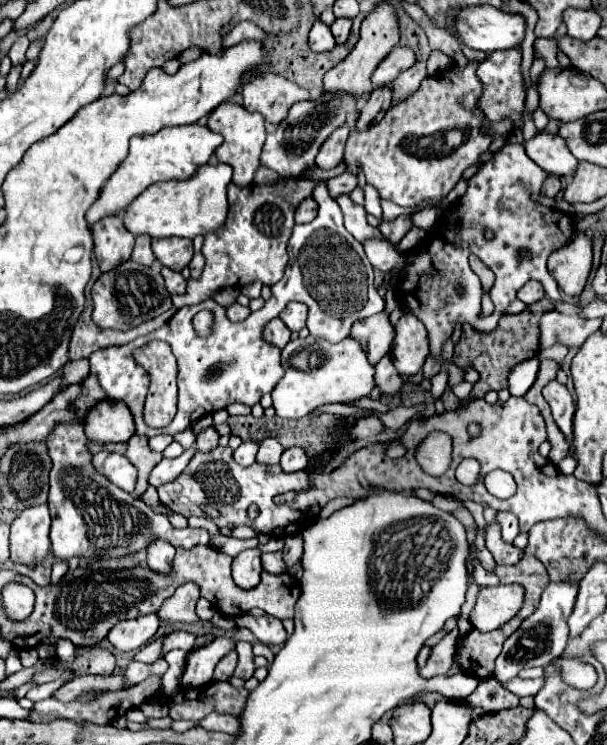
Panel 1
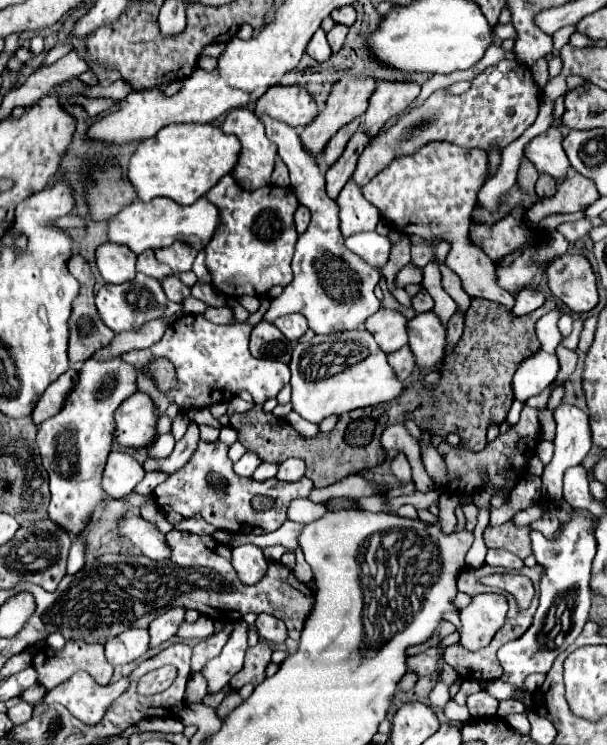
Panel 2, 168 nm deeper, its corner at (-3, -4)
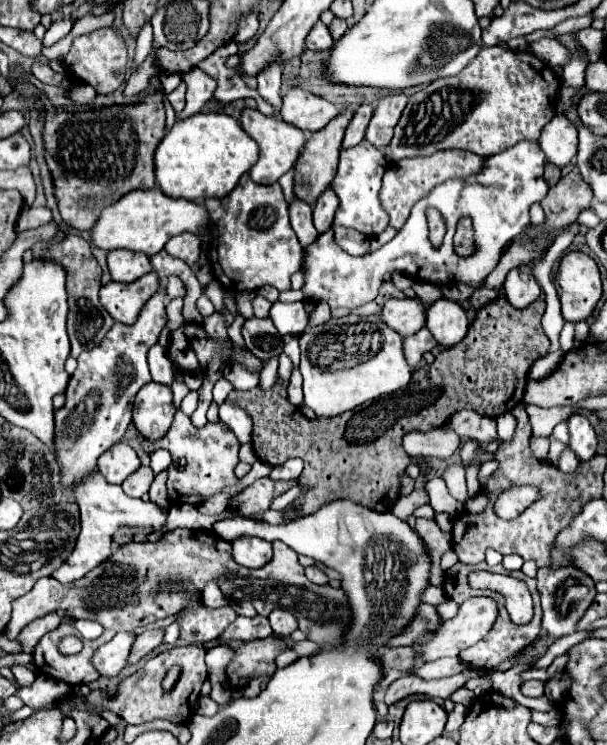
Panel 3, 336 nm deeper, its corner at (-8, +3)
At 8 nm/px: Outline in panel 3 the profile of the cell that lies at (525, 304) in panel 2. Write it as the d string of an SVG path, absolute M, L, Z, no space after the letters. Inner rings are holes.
M521 266L521 268L515 268L507 274L505 282L503 282L503 288L505 288L505 296L507 300L515 306L515 308L527 308L531 302L535 302L541 294L541 288L537 284L537 280L533 278L531 274L531 268L529 266Z

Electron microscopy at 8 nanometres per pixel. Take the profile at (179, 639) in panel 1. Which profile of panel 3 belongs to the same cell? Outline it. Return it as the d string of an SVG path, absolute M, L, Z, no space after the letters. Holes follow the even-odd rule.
M177 646L171 650L161 652L159 656L147 660L147 664L133 676L125 678L119 686L119 692L113 700L105 698L105 694L99 692L91 692L87 696L87 700L99 708L107 708L111 712L115 712L117 716L121 716L125 722L129 724L141 724L141 722L151 722L157 718L169 720L173 724L187 724L187 720L195 714L197 708L197 700L199 700L199 692L203 682L207 680L207 664L205 664L205 648L203 646ZM173 664L181 664L181 680L175 684L173 692L165 692L161 688L161 680L165 678L165 672L169 670L169 666Z

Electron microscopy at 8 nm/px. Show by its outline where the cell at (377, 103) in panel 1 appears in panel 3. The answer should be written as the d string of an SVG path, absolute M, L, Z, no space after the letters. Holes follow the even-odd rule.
M327 188L323 192L323 196L319 196L319 200L317 200L315 208L313 208L313 224L317 228L317 234L323 234L323 232L327 232L331 228L337 204L339 204L339 200L331 192L331 188Z

